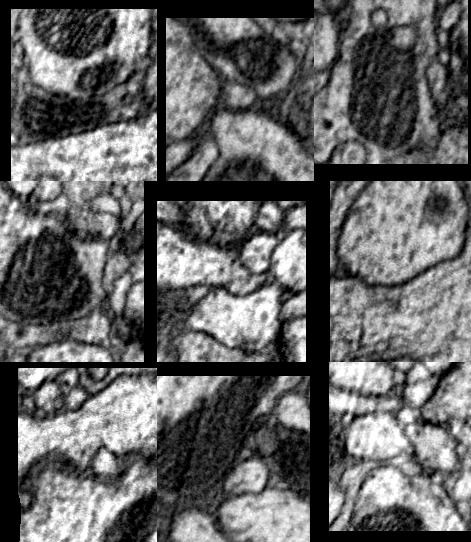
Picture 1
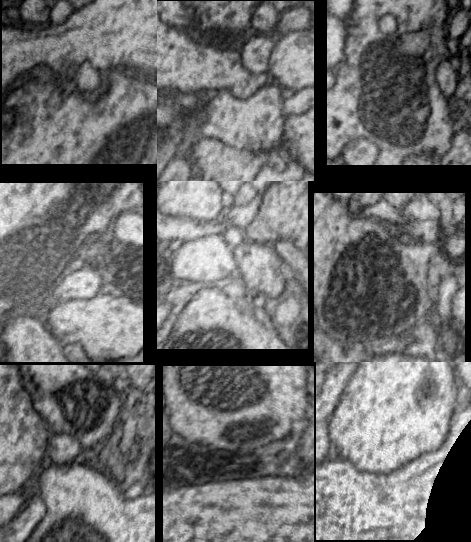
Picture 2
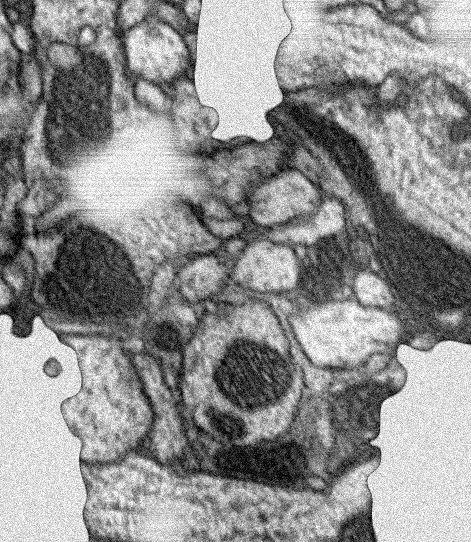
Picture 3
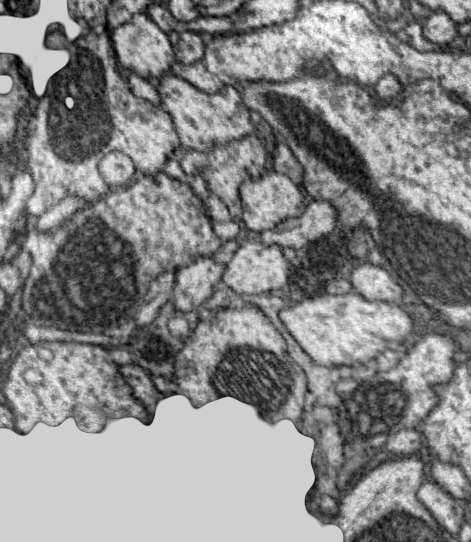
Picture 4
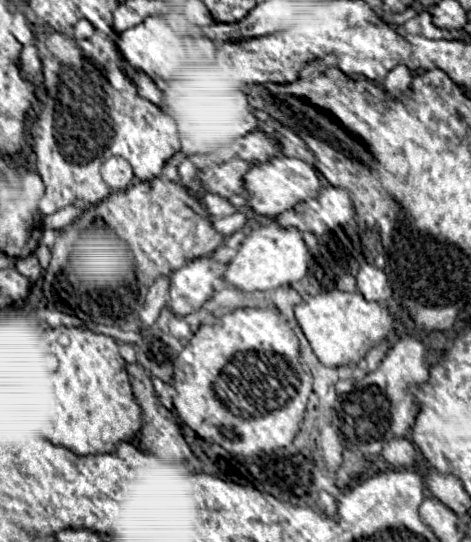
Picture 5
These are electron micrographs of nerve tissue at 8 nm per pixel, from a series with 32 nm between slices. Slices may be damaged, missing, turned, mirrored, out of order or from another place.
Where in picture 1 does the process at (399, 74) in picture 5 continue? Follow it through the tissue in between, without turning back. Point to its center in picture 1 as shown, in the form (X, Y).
(105, 465)

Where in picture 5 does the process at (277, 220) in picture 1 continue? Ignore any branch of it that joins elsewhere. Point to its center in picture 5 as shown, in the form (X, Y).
(195, 10)

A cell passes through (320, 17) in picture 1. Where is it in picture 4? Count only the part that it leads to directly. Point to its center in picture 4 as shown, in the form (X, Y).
(140, 46)

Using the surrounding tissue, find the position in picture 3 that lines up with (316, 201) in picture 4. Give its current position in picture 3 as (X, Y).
(328, 196)

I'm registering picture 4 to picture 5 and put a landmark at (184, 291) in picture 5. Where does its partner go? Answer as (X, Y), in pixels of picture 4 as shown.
(187, 288)

